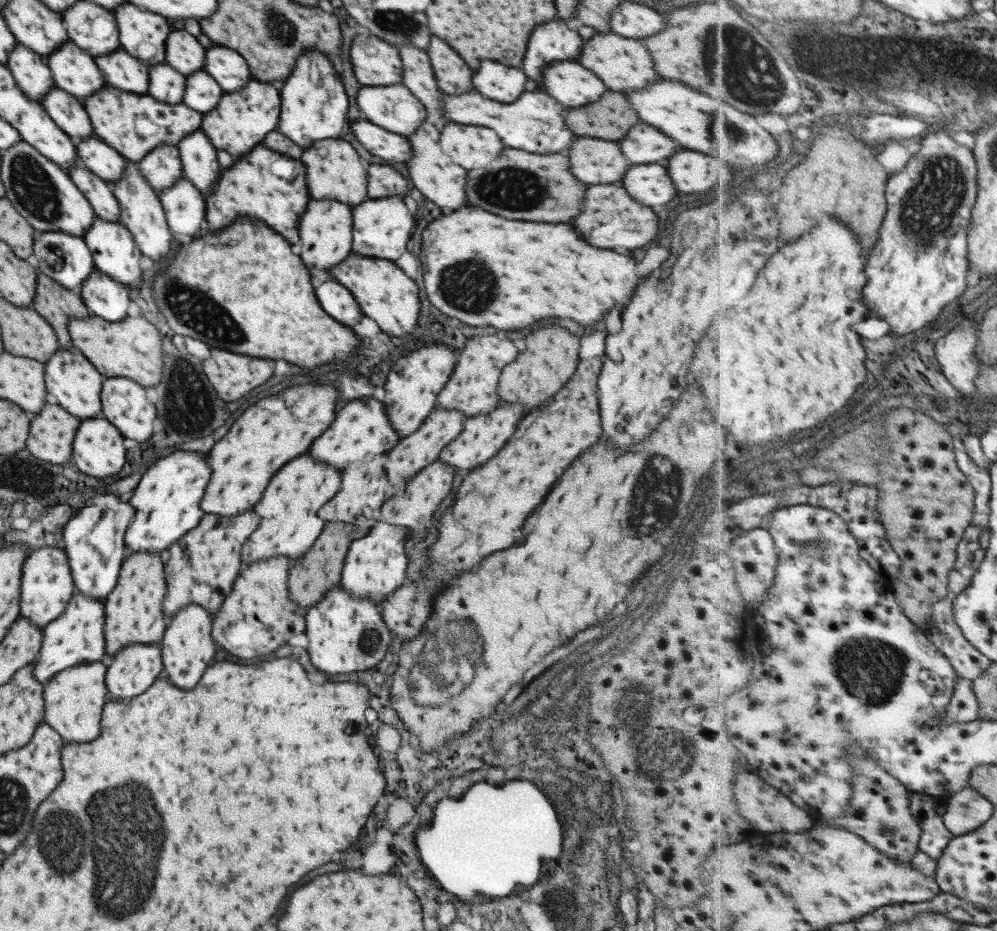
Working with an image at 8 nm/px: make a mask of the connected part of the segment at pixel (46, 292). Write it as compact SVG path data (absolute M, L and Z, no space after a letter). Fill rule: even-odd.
M36 270L34 300L31 307L54 330L59 349L73 348L66 324L71 319L86 319L86 306L77 292L58 285L52 278Z

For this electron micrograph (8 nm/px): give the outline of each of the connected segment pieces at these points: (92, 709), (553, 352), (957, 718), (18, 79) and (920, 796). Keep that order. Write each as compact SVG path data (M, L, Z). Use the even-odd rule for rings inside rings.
M104 661L71 665L55 673L45 683L42 720L55 729L65 744L91 742L99 737L102 708L108 700L108 690L104 683L106 667Z
M545 324L533 330L525 338L525 348L523 352L501 369L498 383L497 396L499 401L511 404L519 402L525 408L539 406L547 398L551 398L573 374L575 364L577 364L577 350L579 350L579 338L571 334L569 330L557 326L557 324Z
M959 676L959 684L955 692L955 698L951 706L946 710L946 716L952 722L971 722L979 716L979 704L973 690L973 682L970 678Z
M18 43L8 54L6 67L10 70L16 85L35 102L54 86L50 70L44 58L31 50L27 50Z
M911 792L910 807L922 825L920 850L939 860L955 836L944 823L948 796Z

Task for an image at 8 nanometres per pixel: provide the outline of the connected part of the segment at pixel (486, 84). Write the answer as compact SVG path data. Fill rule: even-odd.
M483 60L473 72L471 84L485 98L491 98L495 102L511 102L523 92L525 76L515 68Z

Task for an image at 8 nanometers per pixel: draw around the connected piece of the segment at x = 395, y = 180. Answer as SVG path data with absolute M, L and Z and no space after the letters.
M371 163L366 168L366 193L369 199L401 197L407 194L407 180L393 165Z

